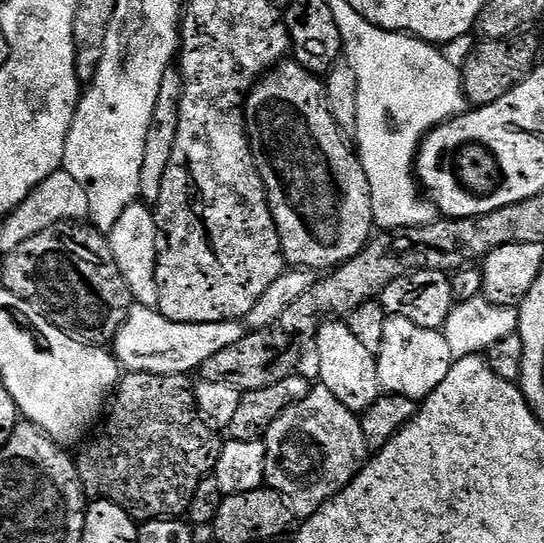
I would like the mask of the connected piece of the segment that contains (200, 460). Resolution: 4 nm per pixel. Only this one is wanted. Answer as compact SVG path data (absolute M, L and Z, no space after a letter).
M125 373L107 418L104 435L89 450L78 454L85 491L97 499L118 504L141 523L155 522L157 518L183 519L191 511L196 489L215 471L222 449L222 438L198 413L193 379L182 374Z

